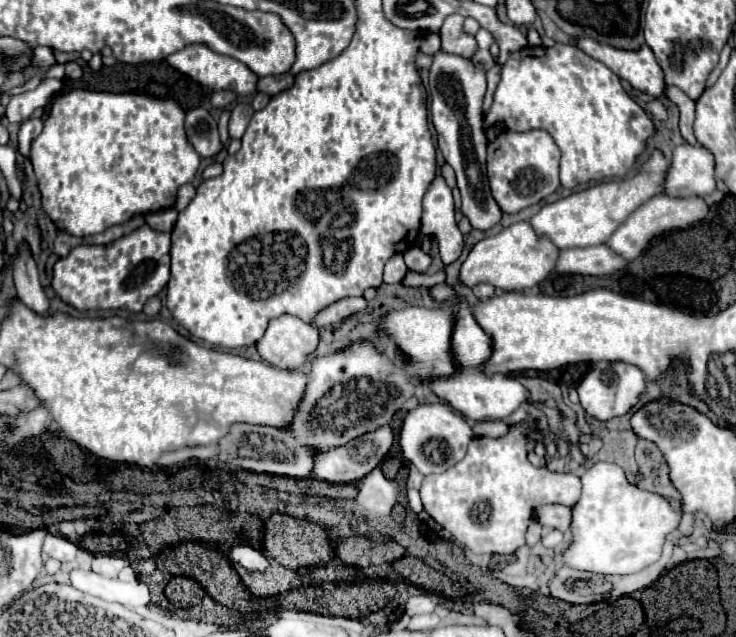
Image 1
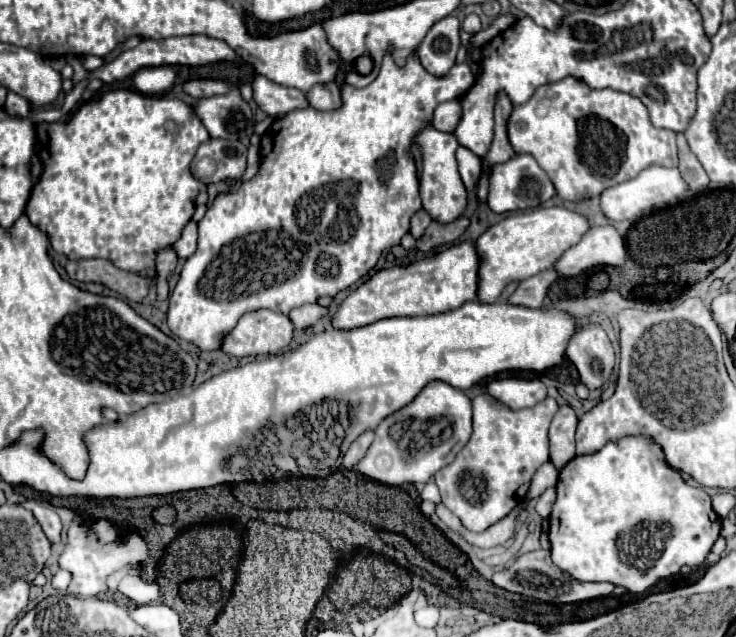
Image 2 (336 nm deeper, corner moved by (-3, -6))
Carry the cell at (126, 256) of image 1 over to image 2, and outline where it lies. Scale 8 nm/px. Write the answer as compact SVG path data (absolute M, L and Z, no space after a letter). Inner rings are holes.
M189 222L181 234L181 238L173 244L173 250L179 258L189 258L197 250L197 222Z

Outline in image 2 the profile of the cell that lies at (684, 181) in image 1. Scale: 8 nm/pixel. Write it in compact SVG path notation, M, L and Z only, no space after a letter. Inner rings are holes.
M651 166L651 168L643 170L637 178L607 188L607 190L601 194L601 204L599 204L599 208L601 208L603 216L607 216L607 218L613 220L613 222L619 222L619 220L635 222L635 220L639 220L641 216L651 214L653 210L659 210L659 208L677 204L677 202L685 196L685 192L687 192L687 184L685 184L685 180L681 178L681 174L679 174L677 168Z

